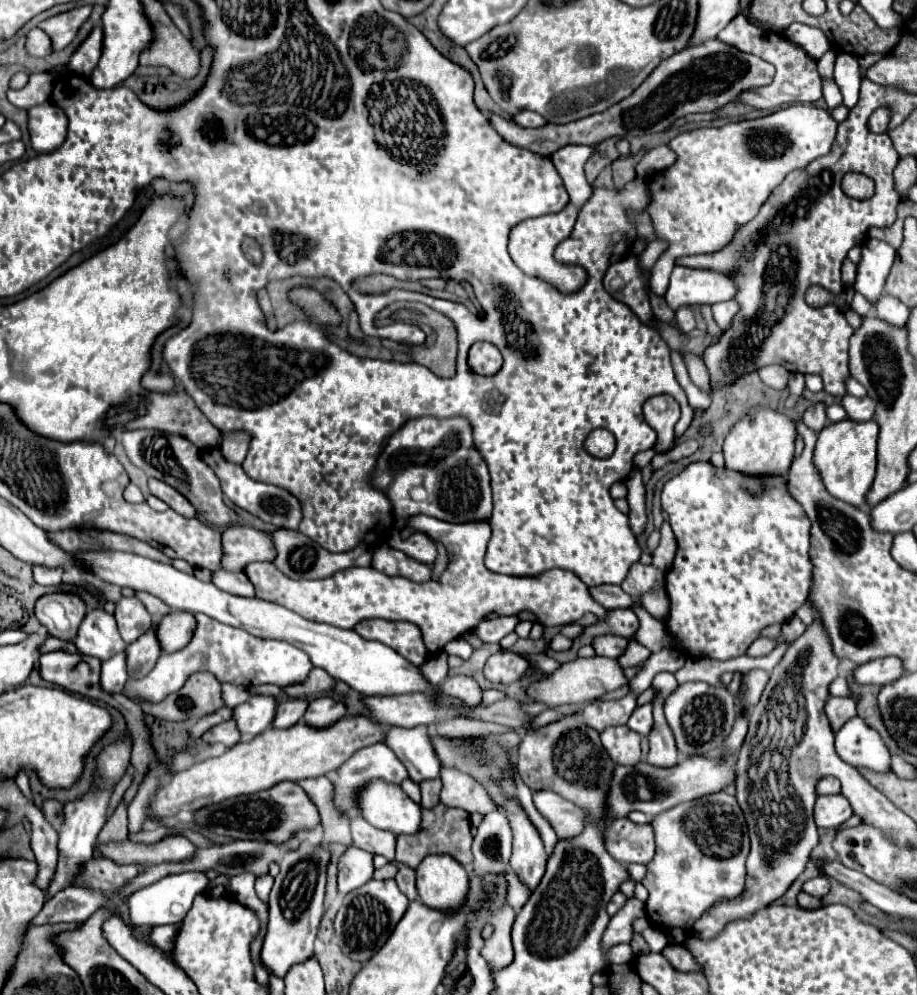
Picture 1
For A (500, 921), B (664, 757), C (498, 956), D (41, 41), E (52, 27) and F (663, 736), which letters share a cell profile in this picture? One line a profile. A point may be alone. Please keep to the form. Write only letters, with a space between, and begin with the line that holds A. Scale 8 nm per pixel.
A C
B F
D
E

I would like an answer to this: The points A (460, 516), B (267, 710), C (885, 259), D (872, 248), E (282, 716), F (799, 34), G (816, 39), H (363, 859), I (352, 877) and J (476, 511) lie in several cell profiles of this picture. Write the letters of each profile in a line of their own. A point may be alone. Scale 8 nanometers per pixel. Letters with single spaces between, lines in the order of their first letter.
A J
B
C D
E
F G
H I

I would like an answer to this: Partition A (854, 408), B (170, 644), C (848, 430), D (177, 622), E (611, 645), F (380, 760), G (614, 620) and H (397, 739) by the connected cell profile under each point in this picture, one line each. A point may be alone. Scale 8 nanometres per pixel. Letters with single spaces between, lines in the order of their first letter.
A
B D
C
E
F
G
H

